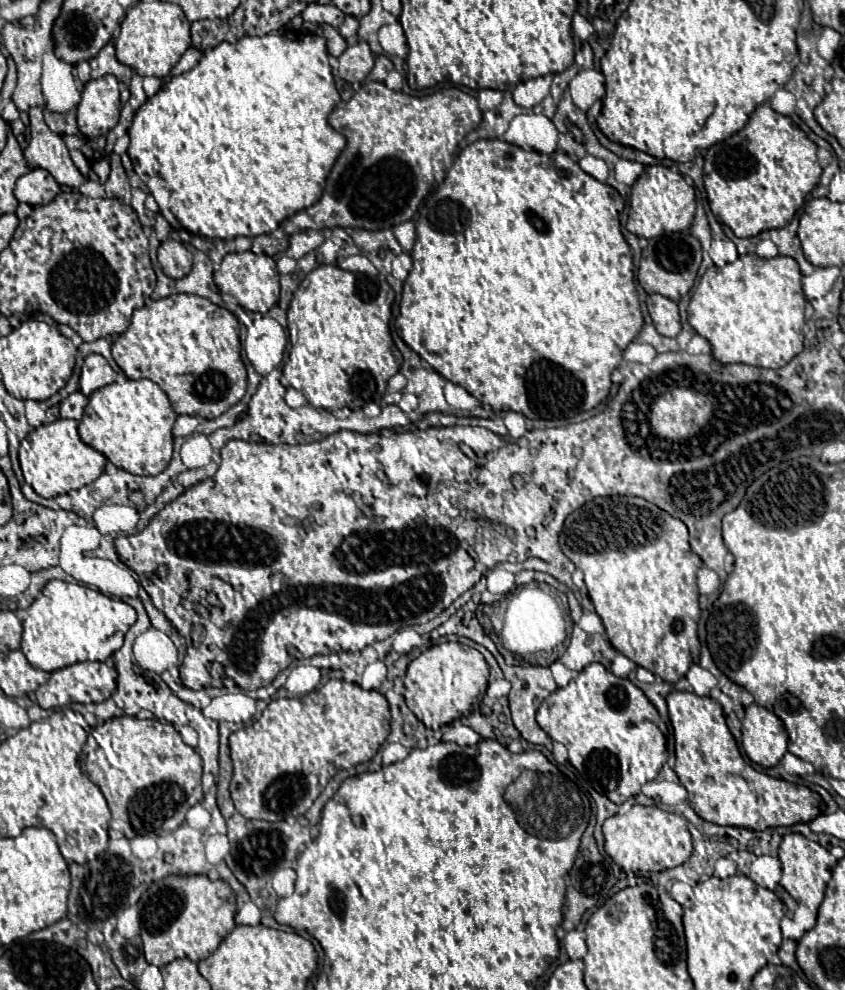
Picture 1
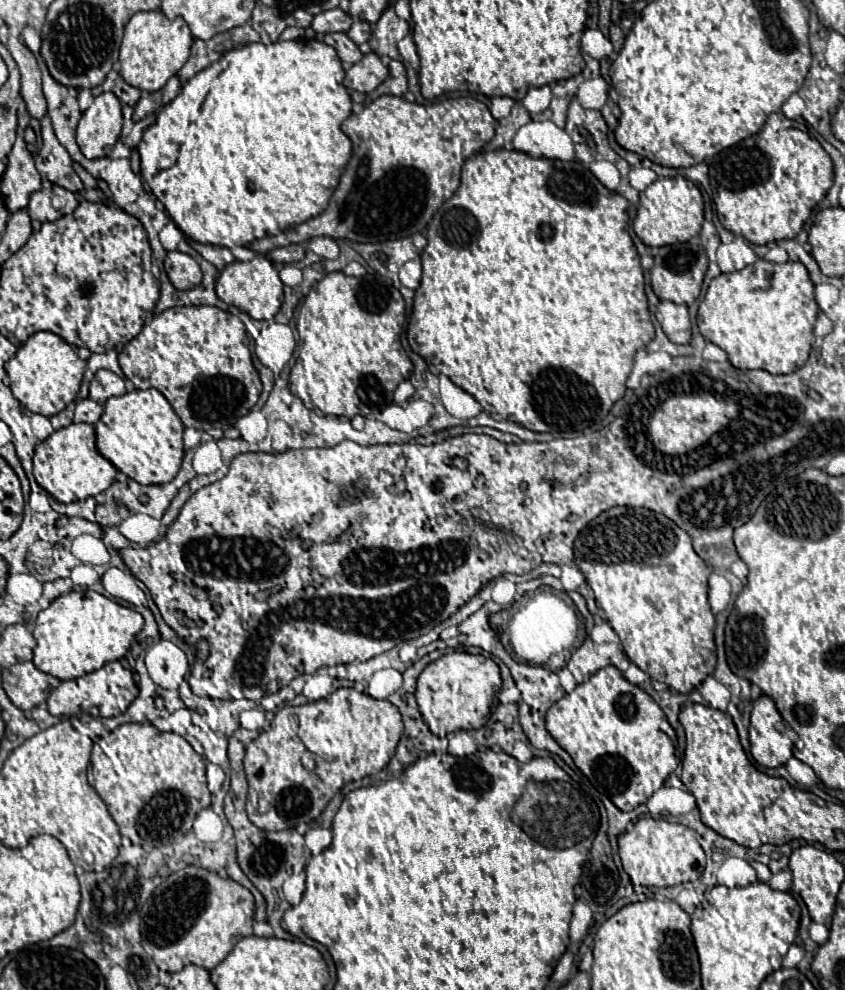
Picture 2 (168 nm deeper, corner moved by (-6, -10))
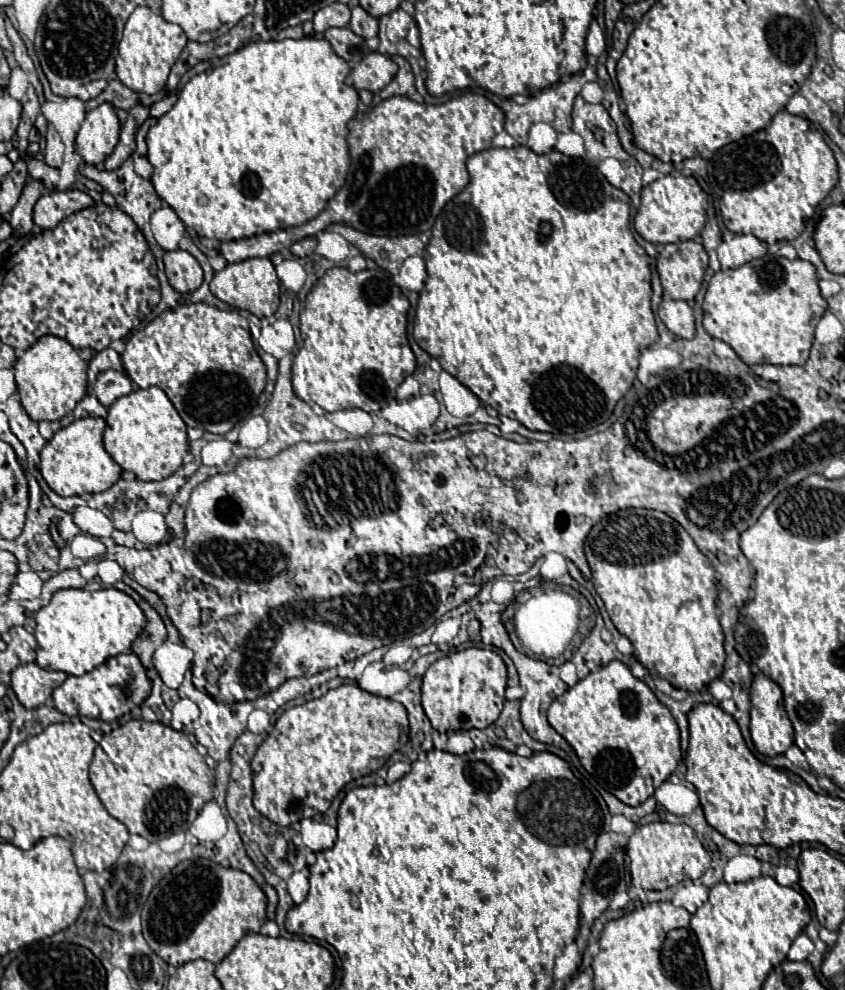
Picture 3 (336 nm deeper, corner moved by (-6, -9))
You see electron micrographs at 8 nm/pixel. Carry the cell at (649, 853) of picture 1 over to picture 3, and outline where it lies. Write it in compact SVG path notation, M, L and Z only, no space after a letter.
M664 821L638 827L634 835L628 839L626 855L630 857L632 885L638 885L642 889L656 889L656 891L676 885L684 877L698 879L710 867L712 861L688 825L672 825Z

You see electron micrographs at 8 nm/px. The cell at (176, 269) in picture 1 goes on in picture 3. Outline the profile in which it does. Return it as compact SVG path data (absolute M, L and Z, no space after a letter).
M176 249L164 253L164 265L168 281L178 293L192 293L202 285L202 267L188 251Z

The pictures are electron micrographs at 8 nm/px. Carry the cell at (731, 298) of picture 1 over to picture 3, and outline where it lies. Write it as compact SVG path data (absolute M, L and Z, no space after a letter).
M766 253L742 267L714 273L704 297L704 329L728 343L748 363L804 365L814 341L814 327L828 303L820 295L814 265Z

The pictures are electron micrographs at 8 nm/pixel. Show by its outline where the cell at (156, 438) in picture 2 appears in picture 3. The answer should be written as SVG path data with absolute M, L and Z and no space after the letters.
M160 387L136 389L130 395L114 401L114 405L108 409L106 425L106 451L124 471L132 471L142 481L160 481L170 477L190 451L186 423Z

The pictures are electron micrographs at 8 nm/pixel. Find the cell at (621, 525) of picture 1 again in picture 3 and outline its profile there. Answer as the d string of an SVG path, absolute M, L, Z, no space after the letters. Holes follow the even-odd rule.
M624 509L604 517L592 527L584 551L596 581L596 591L602 597L612 623L632 641L636 659L646 665L650 673L668 679L674 687L698 691L724 671L726 653L724 633L716 613L716 571L678 521L654 509ZM654 555L658 555L662 561L650 569L646 561L654 561Z

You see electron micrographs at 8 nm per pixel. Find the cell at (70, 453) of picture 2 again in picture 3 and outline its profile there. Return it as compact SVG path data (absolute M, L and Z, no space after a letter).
M84 417L72 421L68 427L62 427L54 433L54 437L46 443L40 453L40 473L46 483L62 497L84 495L84 493L100 493L110 489L122 475L122 467L106 453L102 445L106 421L100 417Z

